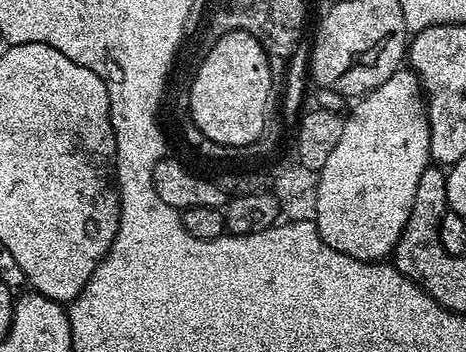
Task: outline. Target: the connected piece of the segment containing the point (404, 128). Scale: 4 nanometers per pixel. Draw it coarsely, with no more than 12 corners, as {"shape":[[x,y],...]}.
{"shape":[[402,67],[364,94],[315,181],[335,251],[388,258],[431,165]]}

